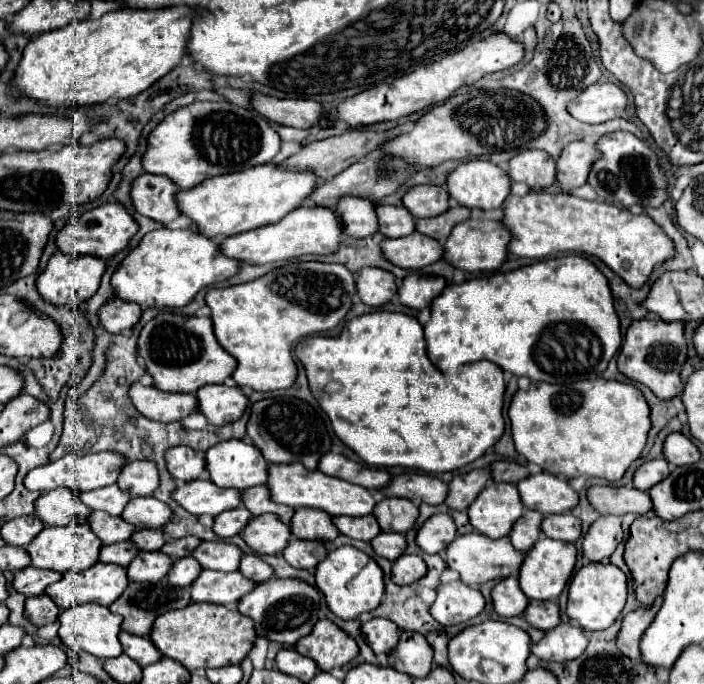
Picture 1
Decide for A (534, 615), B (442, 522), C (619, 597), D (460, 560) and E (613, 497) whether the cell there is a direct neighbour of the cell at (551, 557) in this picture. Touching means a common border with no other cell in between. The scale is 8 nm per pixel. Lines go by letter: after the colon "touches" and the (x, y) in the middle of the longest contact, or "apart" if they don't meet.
A: touches (543, 600)
B: apart
C: touches (569, 579)
D: touches (520, 564)
E: apart

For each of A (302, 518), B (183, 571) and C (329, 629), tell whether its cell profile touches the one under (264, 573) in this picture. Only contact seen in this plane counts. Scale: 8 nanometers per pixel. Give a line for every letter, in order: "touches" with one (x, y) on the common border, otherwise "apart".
A: apart
B: apart
C: apart

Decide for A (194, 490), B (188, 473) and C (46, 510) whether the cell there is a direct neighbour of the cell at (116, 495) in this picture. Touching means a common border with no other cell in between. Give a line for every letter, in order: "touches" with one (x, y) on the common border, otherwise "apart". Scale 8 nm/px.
A: apart
B: apart
C: touches (83, 503)

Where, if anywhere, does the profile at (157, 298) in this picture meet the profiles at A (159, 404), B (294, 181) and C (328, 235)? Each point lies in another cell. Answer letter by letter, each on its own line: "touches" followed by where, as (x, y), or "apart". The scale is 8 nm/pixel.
A: apart
B: touches (204, 235)
C: touches (226, 255)

